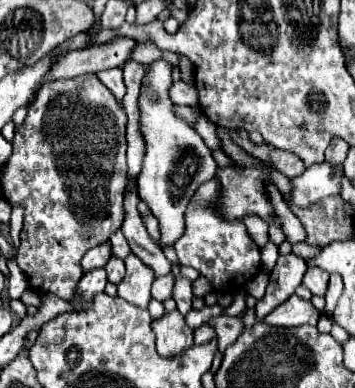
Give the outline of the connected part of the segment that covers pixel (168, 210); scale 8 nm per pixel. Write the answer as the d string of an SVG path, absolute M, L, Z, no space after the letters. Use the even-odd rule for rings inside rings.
M168 61L150 63L150 71L142 81L140 91L140 119L142 119L142 137L146 143L146 155L142 173L138 177L138 195L148 203L160 227L160 247L174 247L174 243L182 237L184 231L184 215L186 207L196 193L196 189L210 181L216 171L216 161L212 159L210 149L202 141L202 137L182 119L172 113L172 101L168 97L168 89L172 83L172 65ZM192 155L196 169L188 175L180 175L182 157Z

